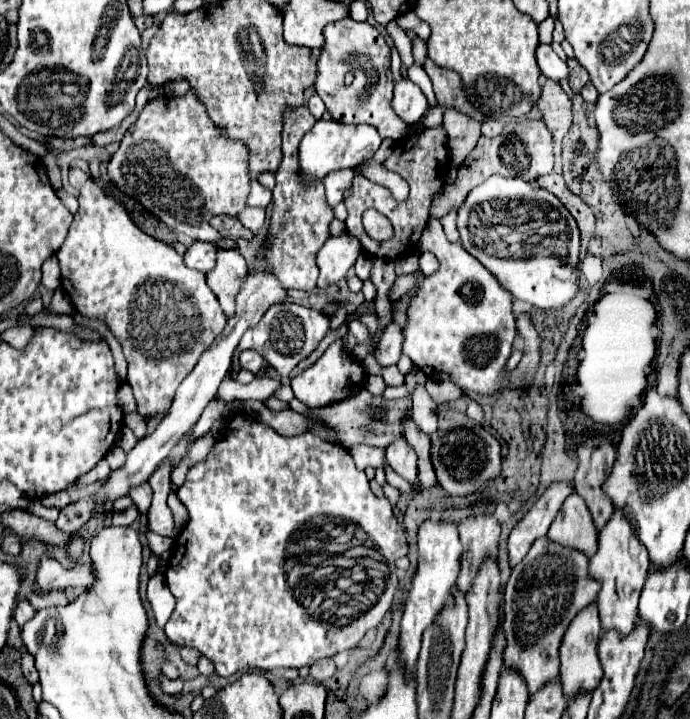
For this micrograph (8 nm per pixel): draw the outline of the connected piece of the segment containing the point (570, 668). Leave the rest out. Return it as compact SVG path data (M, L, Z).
M590 604L584 608L570 624L566 630L566 636L562 638L562 648L560 648L560 684L562 692L568 700L574 696L580 696L582 692L592 692L598 688L602 680L602 668L596 656L596 646L600 640L600 620L598 620L598 610L596 604Z

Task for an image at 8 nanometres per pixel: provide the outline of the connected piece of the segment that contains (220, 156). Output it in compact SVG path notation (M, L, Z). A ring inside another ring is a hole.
M186 92L184 96L160 96L158 100L144 104L138 120L126 130L120 148L108 162L108 176L122 192L136 198L174 232L182 232L192 240L212 242L218 232L208 230L210 218L216 214L236 216L246 208L246 194L250 192L250 170L246 166L246 158L250 158L246 144L226 140L226 136L222 136L222 128L214 126L210 116L206 116L202 100L198 100L194 92Z

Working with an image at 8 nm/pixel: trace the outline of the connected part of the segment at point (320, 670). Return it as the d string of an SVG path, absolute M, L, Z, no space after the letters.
M330 658L330 660L320 660L320 662L316 662L314 666L310 666L310 676L312 676L316 682L328 680L334 672L336 672L336 664L334 664L332 658Z

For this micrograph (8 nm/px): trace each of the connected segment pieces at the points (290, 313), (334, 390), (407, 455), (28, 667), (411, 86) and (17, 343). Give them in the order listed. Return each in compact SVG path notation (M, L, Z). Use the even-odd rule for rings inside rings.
M286 302L286 304L278 304L270 308L262 316L262 320L242 336L238 344L238 352L248 350L248 348L256 350L272 368L276 368L282 376L286 376L298 362L302 362L316 350L316 346L320 344L320 340L326 336L328 330L330 330L328 314L320 310L304 308L300 304Z
M338 338L334 344L330 344L328 350L316 360L314 366L304 370L300 376L292 378L292 382L290 382L294 396L310 408L328 406L328 404L340 402L344 398L350 398L356 392L360 392L360 388L364 388L364 384L366 384L366 372L362 368L362 362L358 362L352 356L352 352L346 350L346 344L342 338ZM354 374L356 374L356 382L352 380Z
M404 438L396 440L394 444L390 444L386 448L386 460L396 474L400 474L410 484L416 484L416 480L418 480L418 464L416 462L418 462L418 458L414 456L414 450L406 444Z
M26 650L22 652L22 672L24 672L24 676L26 676L32 684L38 680L38 672L36 672L36 668L34 668L34 656L30 656Z
M402 78L394 86L392 108L400 116L400 120L410 126L424 114L424 110L428 108L428 102L422 90L410 78Z
M28 324L26 326L16 326L16 328L8 328L2 334L2 338L4 338L4 342L8 342L14 348L26 348L30 344L30 340L34 338L36 330L38 330L38 326L28 326Z

